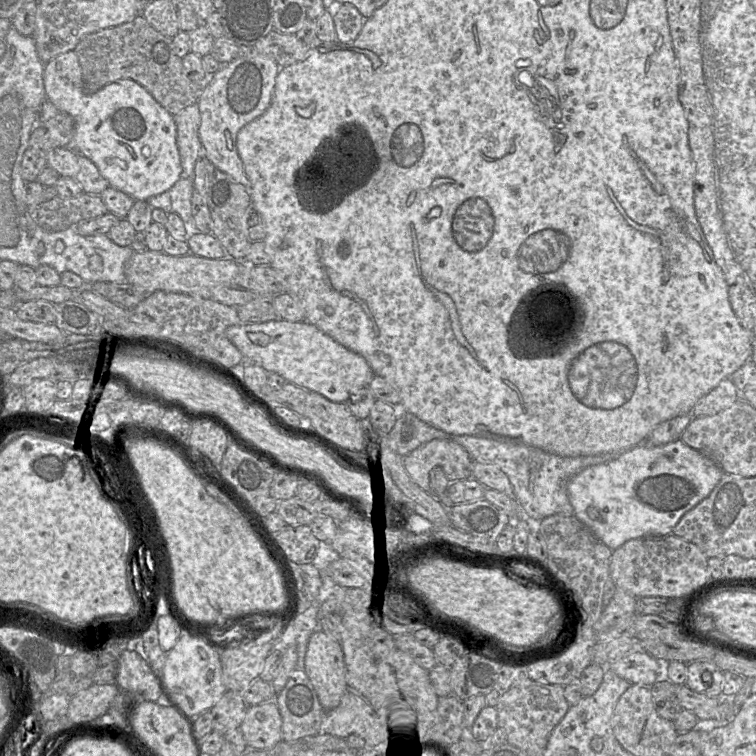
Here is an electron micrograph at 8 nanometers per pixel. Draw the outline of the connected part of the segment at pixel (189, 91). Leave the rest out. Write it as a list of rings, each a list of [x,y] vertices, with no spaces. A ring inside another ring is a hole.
[[[141,14],[124,24],[87,34],[73,50],[81,67],[85,92],[94,94],[109,83],[121,79],[130,79],[144,87],[173,116],[179,114],[186,107],[197,104],[198,98],[214,74],[207,74],[200,81],[190,80],[185,75],[182,58],[176,55],[173,50],[172,38],[153,28]]]

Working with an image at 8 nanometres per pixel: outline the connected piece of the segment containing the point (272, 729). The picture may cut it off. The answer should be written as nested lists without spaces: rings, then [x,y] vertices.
[[[275,701],[249,706],[239,727],[249,749],[264,750],[282,741],[282,718]]]

